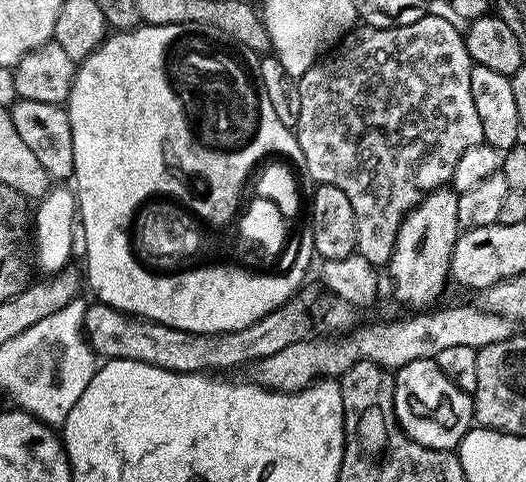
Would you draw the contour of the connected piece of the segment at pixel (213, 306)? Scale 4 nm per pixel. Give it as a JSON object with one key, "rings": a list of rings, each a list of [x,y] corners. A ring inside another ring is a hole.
{"rings":[[[140,24],[133,30],[115,32],[107,36],[100,43],[99,49],[92,51],[76,69],[73,88],[70,96],[67,97],[65,109],[69,116],[69,124],[73,128],[73,164],[75,165],[73,193],[77,199],[77,218],[81,223],[81,246],[87,249],[85,282],[86,285],[87,282],[91,285],[92,292],[96,294],[94,297],[98,301],[104,302],[107,306],[112,306],[115,310],[121,310],[128,316],[138,316],[148,322],[160,322],[163,326],[184,330],[190,334],[224,334],[225,332],[233,332],[241,328],[249,328],[254,322],[264,318],[265,315],[272,314],[281,306],[286,306],[288,302],[292,301],[300,293],[301,288],[291,288],[291,284],[293,284],[293,280],[305,280],[308,277],[311,258],[314,259],[316,257],[315,245],[313,244],[313,228],[311,227],[310,201],[297,202],[294,204],[293,210],[289,210],[284,202],[276,198],[275,195],[259,195],[259,177],[263,173],[271,174],[274,170],[281,170],[287,177],[291,178],[293,185],[299,186],[299,190],[304,196],[312,193],[313,183],[309,176],[309,168],[305,168],[305,152],[301,152],[301,144],[299,139],[295,137],[294,129],[281,124],[281,120],[277,120],[277,112],[273,112],[273,104],[269,101],[269,92],[265,92],[265,86],[259,86],[261,81],[260,61],[260,55],[255,52],[251,53],[251,62],[247,62],[247,56],[239,58],[239,54],[235,54],[235,50],[231,50],[231,39],[223,37],[222,34],[210,28],[200,29],[200,27],[186,26],[185,24],[165,24],[164,26]],[[251,82],[255,82],[255,94],[259,94],[259,98],[255,98],[255,94],[251,94]]]}

